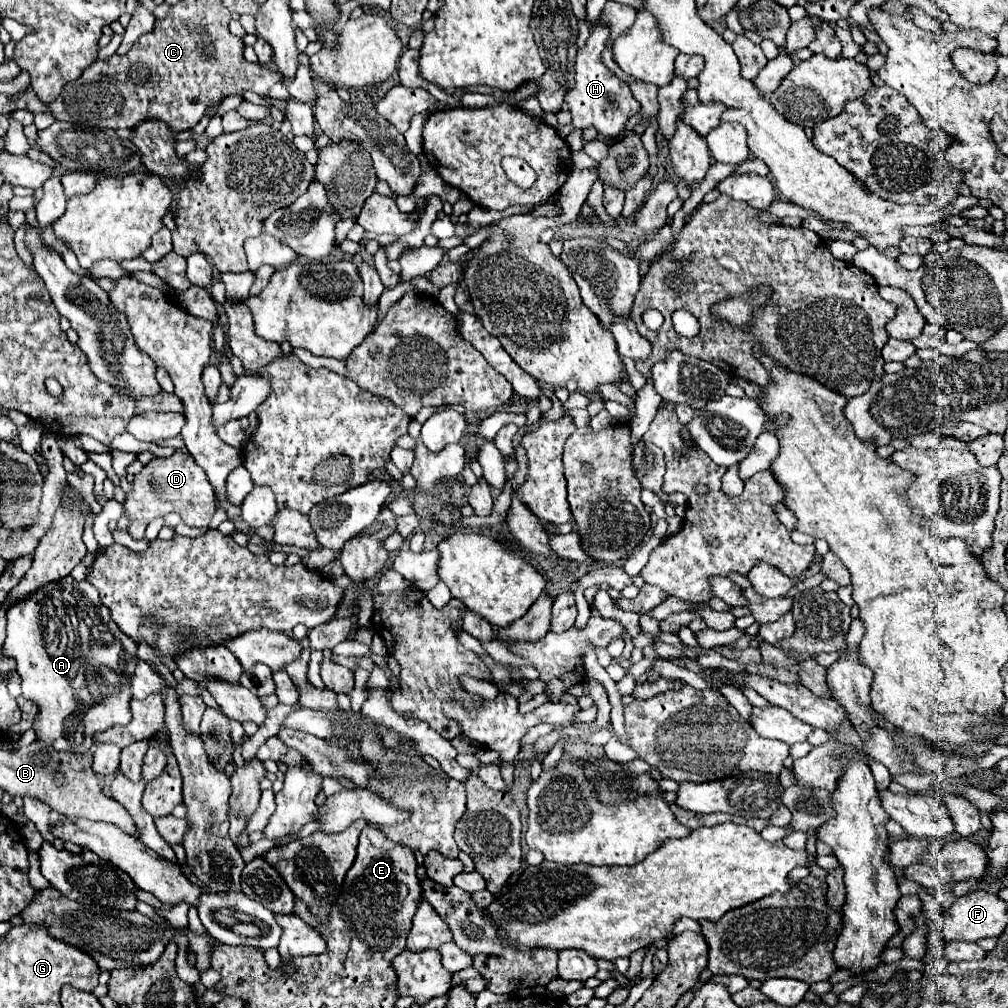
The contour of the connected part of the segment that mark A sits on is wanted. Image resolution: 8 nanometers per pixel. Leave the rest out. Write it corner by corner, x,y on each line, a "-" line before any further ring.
71,575
45,583
27,599
13,601
7,607
7,639
3,655
17,661
23,697
39,707
33,729
37,741
47,743
53,751
87,753
93,735
131,721
129,675
137,663
137,643
127,637
111,619
111,611
101,603
99,593
89,581
75,581

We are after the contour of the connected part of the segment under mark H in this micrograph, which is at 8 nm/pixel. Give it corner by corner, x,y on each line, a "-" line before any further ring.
595,23
591,25
591,35
583,49
577,51
575,61
575,87
565,95
565,103
569,105
569,113
573,115
571,125
559,125
557,133
565,139
567,129
585,129
589,125
597,127
597,131
603,135
605,141
617,139
621,129
625,127
627,119
639,113
639,103
633,99
631,89
627,83
623,83
603,61
601,53
609,39
609,25
607,23

